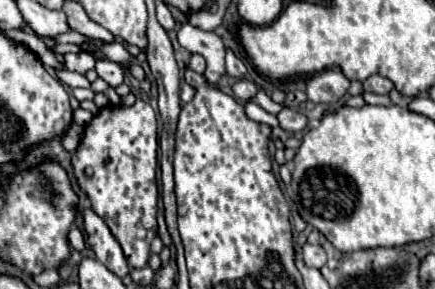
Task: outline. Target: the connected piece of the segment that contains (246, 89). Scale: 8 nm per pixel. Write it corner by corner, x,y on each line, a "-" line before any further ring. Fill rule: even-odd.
239,79
235,85
233,85
233,93
239,101
249,101
257,91
257,85
249,79

